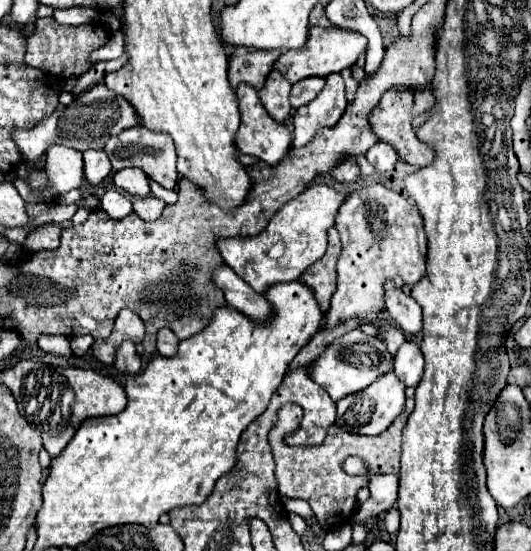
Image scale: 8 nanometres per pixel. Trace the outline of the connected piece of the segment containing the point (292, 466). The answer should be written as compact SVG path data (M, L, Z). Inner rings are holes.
M402 413L382 435L364 437L356 433L348 433L336 425L328 429L328 435L322 445L314 447L292 447L284 443L284 435L278 433L278 425L270 431L272 455L276 459L276 479L278 491L284 497L306 499L314 511L314 517L324 529L332 525L348 523L356 513L356 493L368 485L370 475L374 473L398 473L400 471L400 451L402 451L402 429L406 425L408 415ZM348 457L360 457L366 463L368 475L348 475L342 465Z

